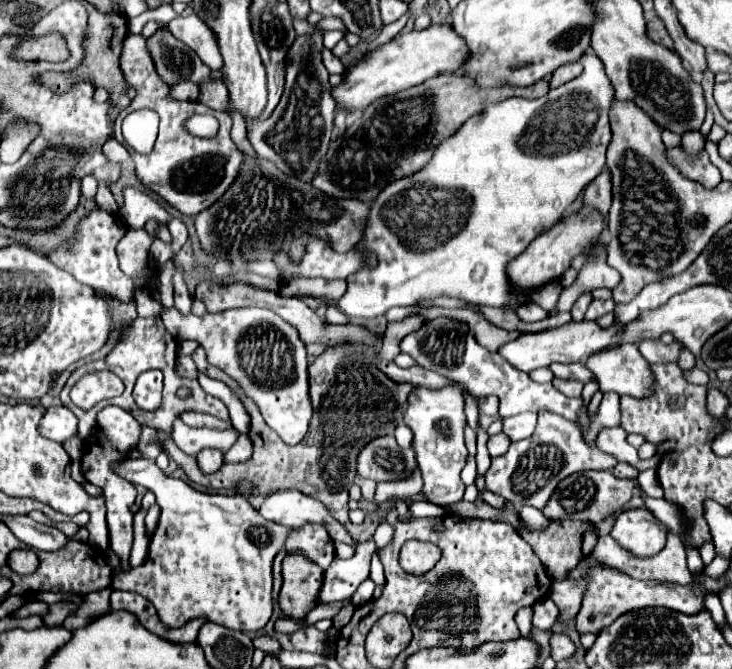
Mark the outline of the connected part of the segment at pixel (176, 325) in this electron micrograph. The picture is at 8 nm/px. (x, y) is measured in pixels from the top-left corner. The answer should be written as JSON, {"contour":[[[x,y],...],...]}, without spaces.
{"contour":[[[177,308],[161,312],[165,328],[177,340],[197,340],[213,366],[229,374],[259,406],[265,422],[285,444],[299,444],[309,428],[313,408],[309,398],[307,352],[297,330],[267,308],[231,308],[219,314],[183,316]]]}

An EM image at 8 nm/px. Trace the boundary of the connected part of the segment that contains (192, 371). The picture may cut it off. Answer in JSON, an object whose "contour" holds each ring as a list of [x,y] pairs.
{"contour":[[[179,356],[179,358],[177,358],[177,368],[179,368],[179,374],[181,374],[181,376],[187,376],[187,378],[197,378],[197,368],[195,368],[195,362],[193,362],[189,356]]]}

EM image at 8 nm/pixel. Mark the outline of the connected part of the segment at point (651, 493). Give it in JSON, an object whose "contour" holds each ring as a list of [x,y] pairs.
{"contour":[[[647,469],[640,472],[637,481],[646,496],[653,498],[664,497],[664,491],[657,480],[655,469]]]}

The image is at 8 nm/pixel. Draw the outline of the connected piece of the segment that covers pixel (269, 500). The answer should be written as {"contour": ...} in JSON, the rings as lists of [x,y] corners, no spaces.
{"contour":[[[281,490],[267,496],[259,508],[259,514],[269,522],[277,522],[281,526],[291,526],[291,528],[299,528],[309,522],[321,524],[323,528],[327,528],[333,540],[357,546],[347,534],[347,530],[337,520],[331,520],[327,508],[321,502],[301,494],[299,490]]]}

